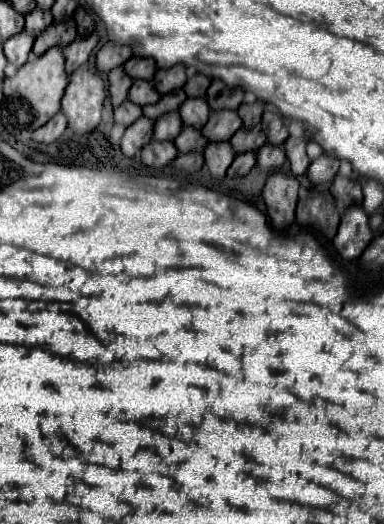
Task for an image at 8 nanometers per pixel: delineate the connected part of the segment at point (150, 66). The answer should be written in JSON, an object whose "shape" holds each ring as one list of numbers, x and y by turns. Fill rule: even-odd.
{"shape":[[131,57,125,63,125,71,129,71,129,75,133,79,145,79,151,81,155,71,157,71,157,63,151,57]]}

